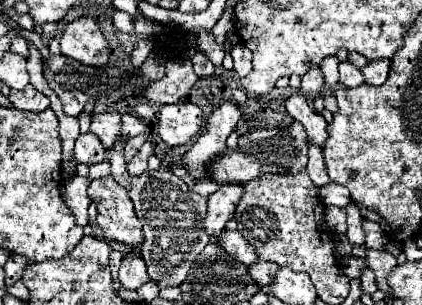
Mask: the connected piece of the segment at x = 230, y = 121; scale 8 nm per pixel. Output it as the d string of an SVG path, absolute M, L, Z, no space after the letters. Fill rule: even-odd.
M221 102L209 116L201 138L185 156L185 170L195 178L207 178L207 164L217 158L227 146L225 140L237 126L241 110L233 102Z

